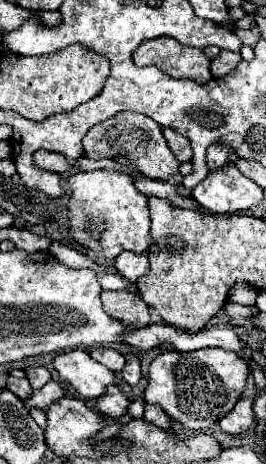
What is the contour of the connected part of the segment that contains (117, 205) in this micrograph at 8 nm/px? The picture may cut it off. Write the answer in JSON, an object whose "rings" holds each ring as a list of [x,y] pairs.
{"rings":[[[116,170],[76,172],[68,178],[72,198],[68,204],[68,216],[72,224],[74,240],[98,260],[114,260],[120,252],[130,250],[142,254],[150,248],[150,212],[148,198],[134,188],[128,174]]]}

